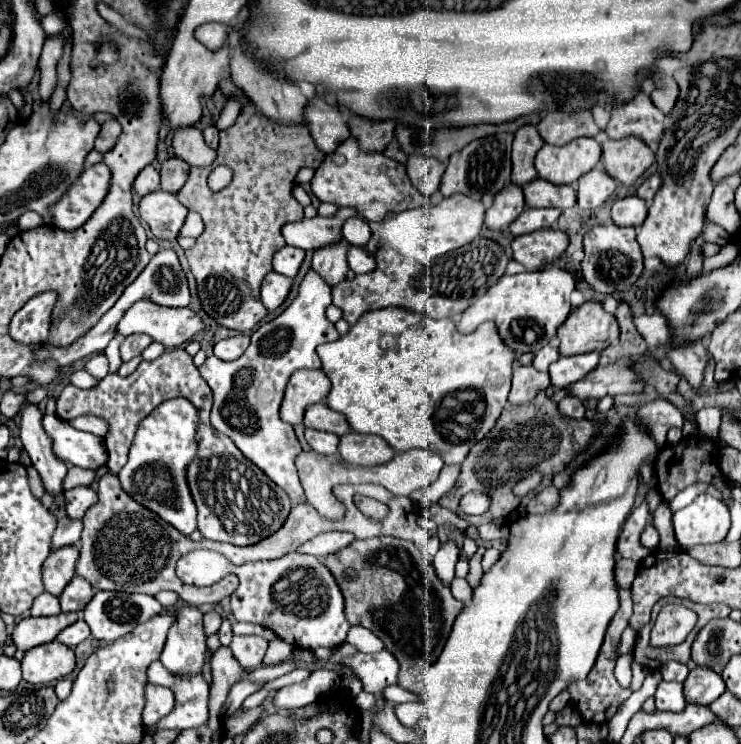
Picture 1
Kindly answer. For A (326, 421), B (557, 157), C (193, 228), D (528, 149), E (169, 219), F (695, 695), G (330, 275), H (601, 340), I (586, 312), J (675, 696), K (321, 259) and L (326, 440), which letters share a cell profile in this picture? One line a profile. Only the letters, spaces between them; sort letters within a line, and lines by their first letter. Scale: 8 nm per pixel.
A
B
C
D
E
F
G K
H I
J
L

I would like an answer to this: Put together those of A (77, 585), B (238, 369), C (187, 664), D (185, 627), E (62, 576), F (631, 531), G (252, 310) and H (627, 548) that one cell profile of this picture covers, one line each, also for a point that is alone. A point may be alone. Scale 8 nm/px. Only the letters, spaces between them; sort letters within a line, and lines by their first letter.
A
B
C D
E
F H
G

